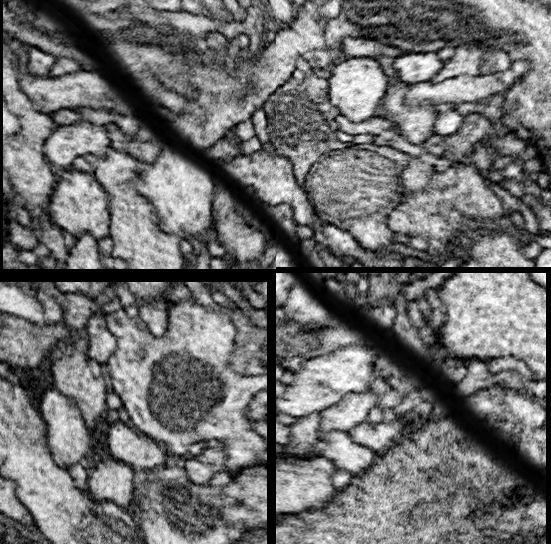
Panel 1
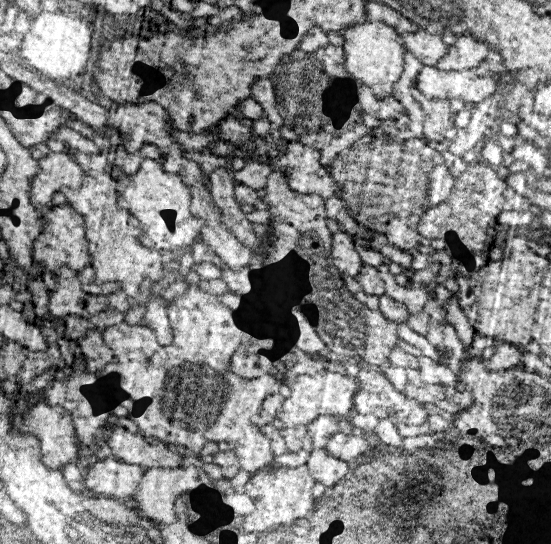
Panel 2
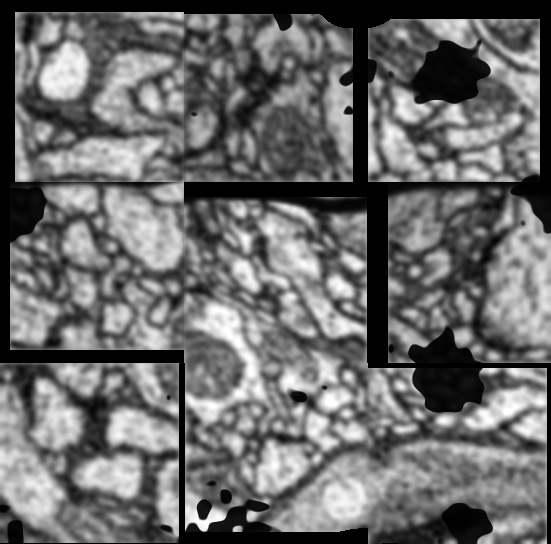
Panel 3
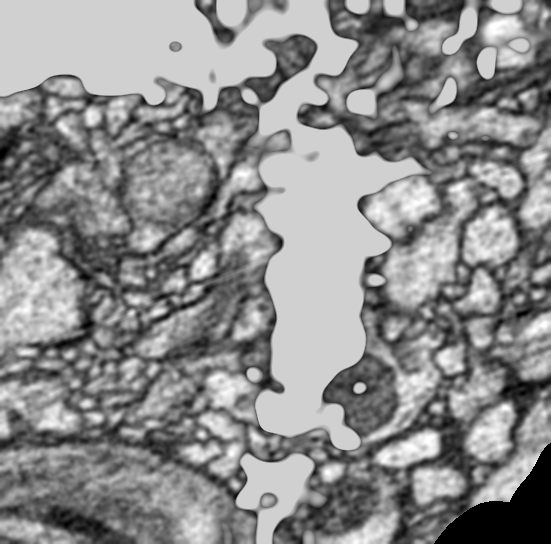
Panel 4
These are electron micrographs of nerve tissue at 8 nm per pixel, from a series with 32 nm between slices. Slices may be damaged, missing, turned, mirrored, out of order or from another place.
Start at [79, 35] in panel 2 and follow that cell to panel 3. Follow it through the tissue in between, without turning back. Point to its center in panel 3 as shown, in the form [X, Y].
[65, 76]

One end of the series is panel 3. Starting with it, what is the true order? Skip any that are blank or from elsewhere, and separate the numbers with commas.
3, 4, 1, 2

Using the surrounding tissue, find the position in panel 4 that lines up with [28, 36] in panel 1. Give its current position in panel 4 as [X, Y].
[541, 72]

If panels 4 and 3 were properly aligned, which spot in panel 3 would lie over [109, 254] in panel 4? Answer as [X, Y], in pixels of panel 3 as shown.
[462, 236]

